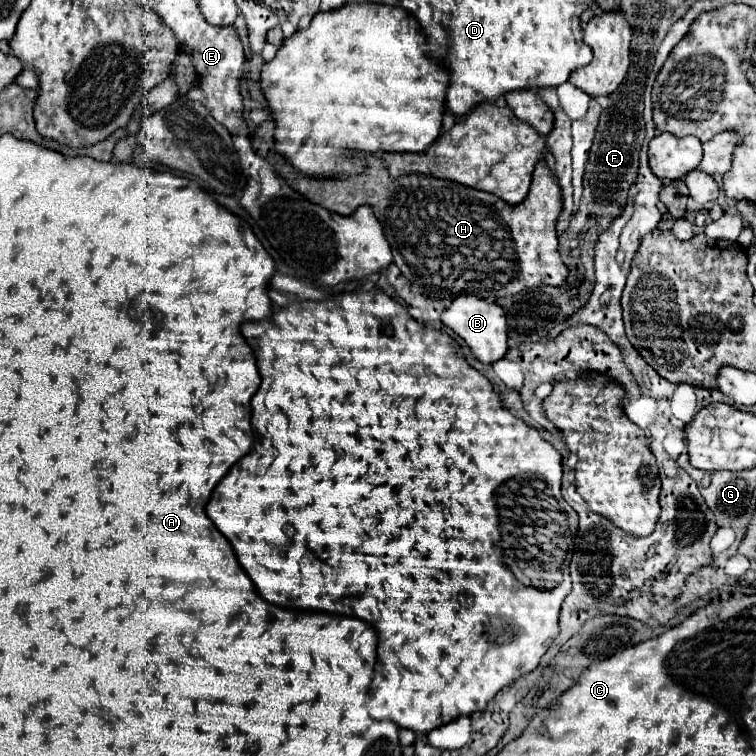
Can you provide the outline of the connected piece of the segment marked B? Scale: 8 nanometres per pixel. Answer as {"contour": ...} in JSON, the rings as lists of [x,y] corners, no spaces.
{"contour":[[[461,295],[453,301],[449,309],[443,311],[441,321],[445,327],[455,331],[471,349],[475,359],[481,363],[495,363],[505,357],[507,353],[507,325],[505,325],[505,313],[497,303],[487,303],[471,295]]]}

